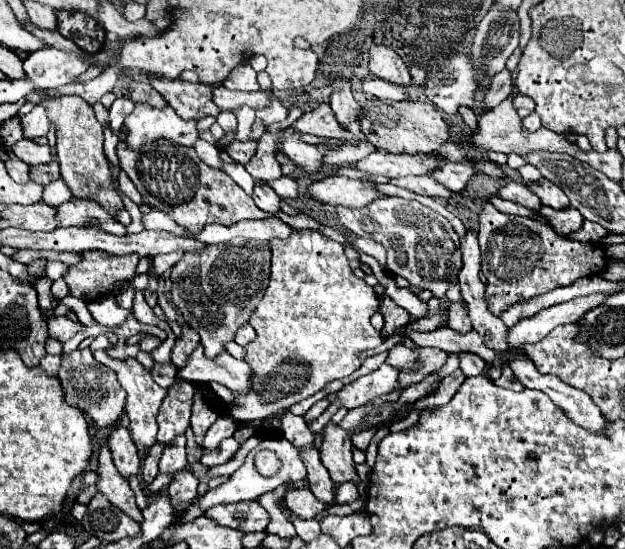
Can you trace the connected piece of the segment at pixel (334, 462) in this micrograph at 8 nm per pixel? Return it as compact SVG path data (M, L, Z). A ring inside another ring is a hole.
M327 423L321 435L323 435L323 441L321 441L319 453L331 479L337 483L345 483L345 481L359 483L355 463L353 463L351 435L335 423Z

